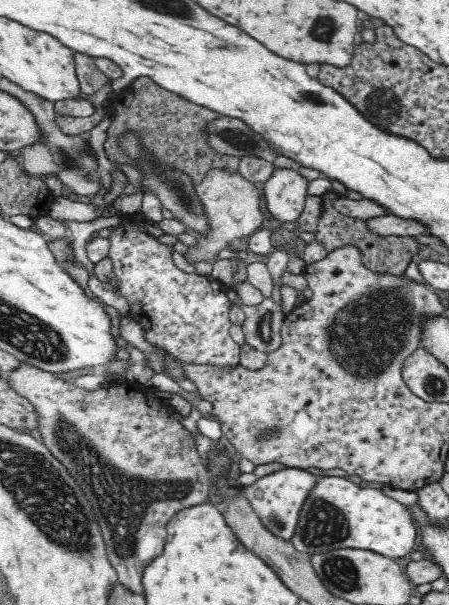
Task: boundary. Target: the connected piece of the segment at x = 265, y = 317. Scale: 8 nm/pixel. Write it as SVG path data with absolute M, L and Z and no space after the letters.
M238 295L234 305L245 313L245 321L239 328L241 340L264 352L278 349L282 344L281 327L285 319L281 307L271 297L265 297L257 306L246 306L240 303Z

